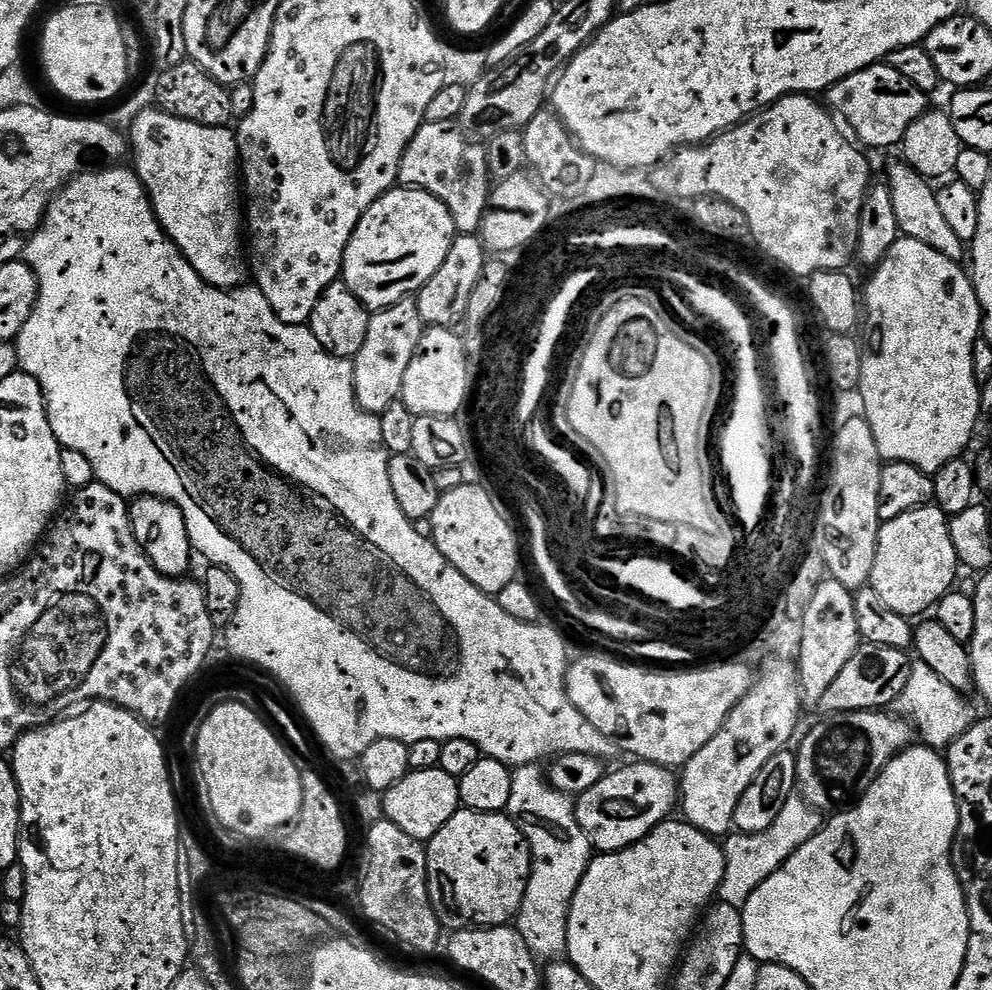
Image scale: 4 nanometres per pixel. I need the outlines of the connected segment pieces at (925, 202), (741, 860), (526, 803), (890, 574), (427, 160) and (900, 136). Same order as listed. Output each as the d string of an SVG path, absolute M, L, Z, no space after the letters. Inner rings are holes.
M897 162L889 166L886 183L890 190L890 199L894 202L894 215L898 217L898 226L907 239L926 242L926 246L938 250L938 254L951 260L960 262L963 261L963 256L965 259L966 241L958 238L954 230L950 230L950 222L946 222L946 217L942 215L942 206L938 206L937 189L925 176L920 176L918 170L910 165Z
M794 794L786 802L786 806L782 806L778 818L774 818L774 823L768 829L758 834L733 831L722 844L724 877L718 893L719 903L743 909L750 894L754 894L754 890L758 890L758 886L762 886L762 882L766 882L770 874L779 870L788 861L790 854L810 842L810 838L814 838L814 834L818 834L825 823L825 817L818 809L811 808L803 796Z
M525 764L523 768L513 771L506 812L518 830L522 830L532 851L532 876L528 879L514 927L533 956L545 956L545 961L552 962L567 953L570 906L592 860L594 849L582 826L578 826L573 797L549 783L537 765Z
M929 502L923 508L881 523L870 586L890 610L909 618L920 618L931 613L938 601L953 591L960 559L954 554L954 542L950 542L949 519L935 503Z
M424 123L404 151L399 183L409 188L423 188L431 196L437 196L446 210L450 210L457 233L479 233L490 191L488 153L483 143L469 138L459 127Z
M887 62L872 64L842 78L834 87L827 89L827 96L827 107L845 125L848 123L852 127L851 135L865 149L892 148L895 144L897 147L903 141L906 130L910 130L912 123L930 108L929 93L918 90L910 78L902 78L902 74L898 74L898 70L891 68Z

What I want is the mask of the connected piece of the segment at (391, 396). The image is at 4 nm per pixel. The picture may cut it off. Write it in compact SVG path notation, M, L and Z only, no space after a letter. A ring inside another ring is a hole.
M415 299L399 300L394 306L371 313L366 342L362 342L362 350L354 357L354 394L363 412L381 414L391 403L400 400L406 366L410 366L410 358L414 358L424 331L426 326L422 314L418 314Z

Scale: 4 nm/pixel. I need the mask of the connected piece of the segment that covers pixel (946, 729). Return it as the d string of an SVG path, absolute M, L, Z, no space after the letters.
M917 659L912 665L912 673L906 682L906 690L902 690L902 694L900 695L898 712L903 719L912 725L913 729L918 733L919 739L920 736L924 739L921 741L927 747L946 750L974 722L972 708L964 699L965 697L962 693L954 690L954 686L949 686L946 682L942 682L942 678L938 678L938 674L934 674L934 670L930 670L930 666L926 666L926 662Z

